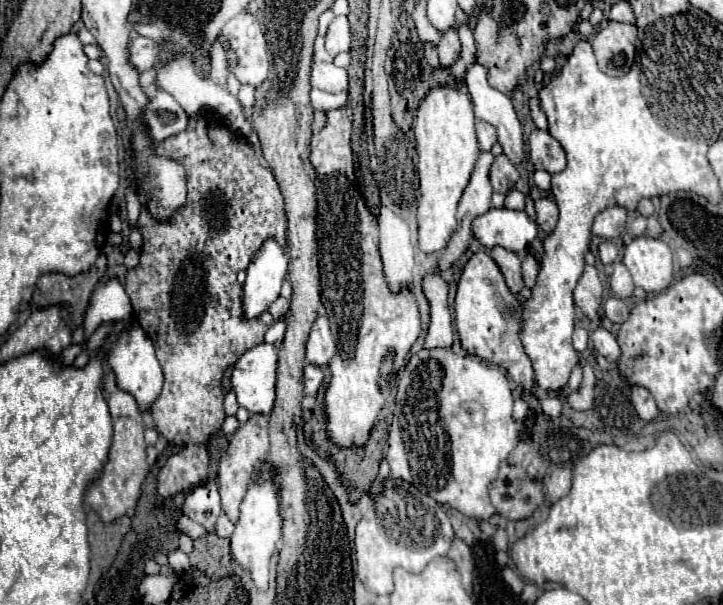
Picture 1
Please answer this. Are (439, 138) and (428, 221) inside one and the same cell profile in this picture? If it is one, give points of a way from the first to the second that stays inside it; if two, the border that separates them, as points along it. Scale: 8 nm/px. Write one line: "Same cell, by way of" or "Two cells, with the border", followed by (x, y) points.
Same cell, by way of (429, 157), (427, 198)

